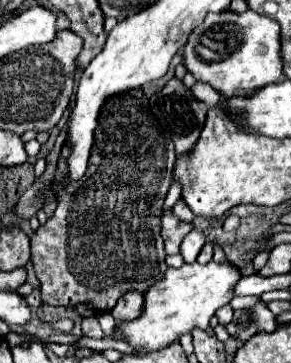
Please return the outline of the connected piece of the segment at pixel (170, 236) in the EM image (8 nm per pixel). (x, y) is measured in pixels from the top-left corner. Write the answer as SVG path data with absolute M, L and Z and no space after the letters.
M171 211L163 213L163 217L161 217L161 237L163 237L163 243L165 243L165 253L167 255L179 253L179 243L183 241L183 237L189 231L191 231L191 225L179 223L179 219L175 219L171 215Z

